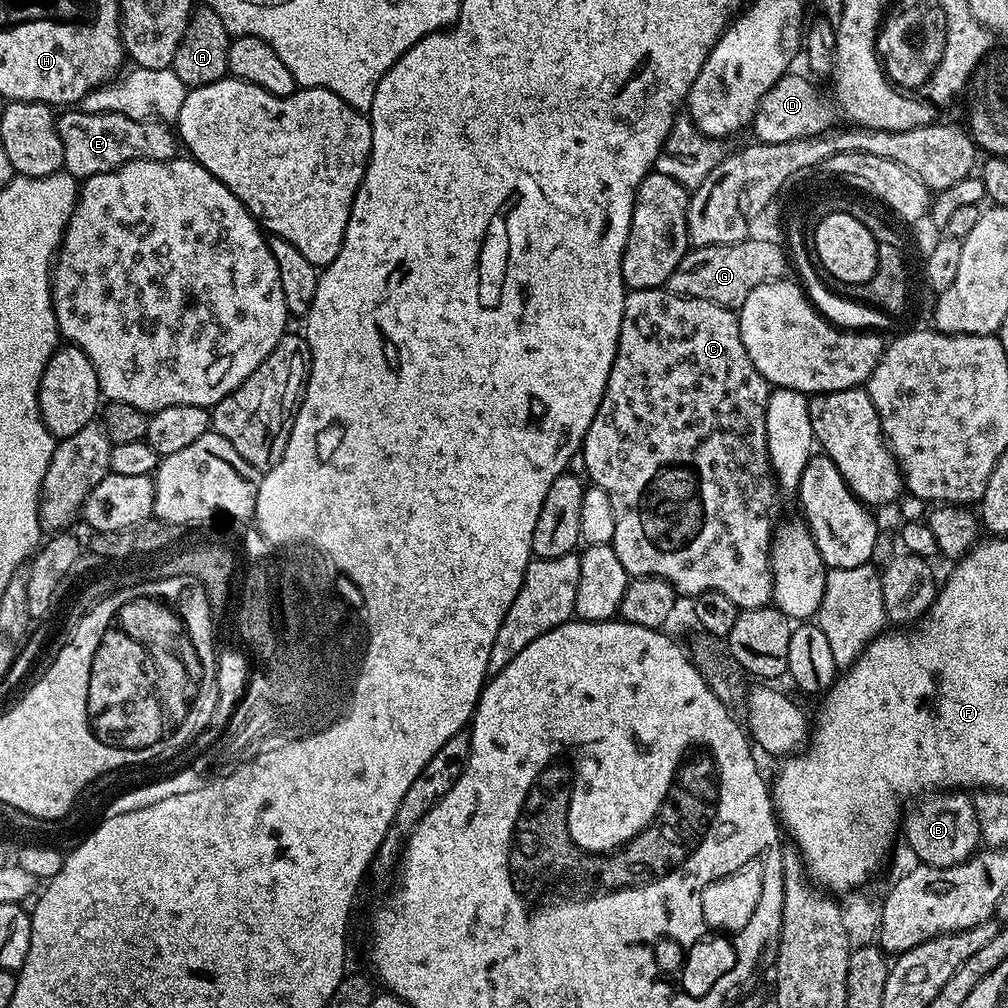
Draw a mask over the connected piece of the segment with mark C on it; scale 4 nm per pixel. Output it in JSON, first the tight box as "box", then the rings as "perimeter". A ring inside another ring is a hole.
{"box":[582,288,778,610],"perimeter":[[[647,288],[646,290],[632,290],[624,297],[624,313],[622,314],[622,326],[618,334],[618,346],[614,354],[614,366],[610,366],[610,378],[606,382],[606,390],[602,394],[602,402],[598,406],[598,410],[594,414],[594,422],[590,422],[590,430],[586,430],[584,435],[584,443],[582,451],[585,456],[587,479],[593,485],[602,490],[606,490],[606,495],[610,498],[611,509],[614,514],[614,534],[611,541],[614,554],[618,554],[618,562],[622,562],[622,566],[628,571],[629,577],[637,576],[657,576],[666,582],[670,582],[670,586],[674,586],[674,590],[681,597],[695,598],[702,595],[703,592],[710,590],[718,590],[718,594],[726,594],[726,598],[730,598],[730,602],[734,602],[741,610],[745,608],[762,608],[765,607],[772,599],[772,542],[774,539],[774,527],[772,528],[772,519],[776,516],[776,492],[778,493],[778,485],[776,478],[772,473],[772,463],[768,457],[768,443],[766,442],[766,406],[768,405],[768,393],[770,385],[766,378],[762,378],[762,374],[758,374],[758,370],[754,366],[754,362],[750,362],[750,354],[746,354],[746,346],[742,346],[742,338],[740,337],[740,322],[737,313],[730,308],[723,308],[714,302],[706,302],[702,298],[690,298],[689,296],[679,296],[673,292],[669,292],[664,288]]]}

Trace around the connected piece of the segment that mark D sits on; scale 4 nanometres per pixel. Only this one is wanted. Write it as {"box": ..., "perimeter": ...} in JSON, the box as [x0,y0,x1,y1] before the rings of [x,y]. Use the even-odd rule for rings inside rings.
{"box":[755,76,833,144],"perimeter":[[[785,76],[760,99],[756,111],[755,139],[762,144],[777,144],[825,135],[833,127],[832,104],[804,76]],[[832,124],[832,125],[831,125]]]}

